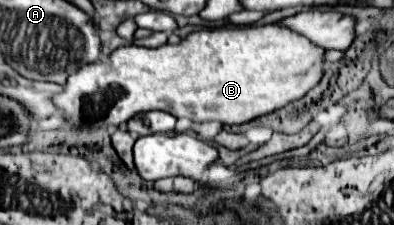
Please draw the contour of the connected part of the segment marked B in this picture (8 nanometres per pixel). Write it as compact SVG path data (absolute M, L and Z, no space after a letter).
M259 25L259 27L221 27L203 29L187 35L179 45L163 45L157 49L127 45L111 53L109 73L103 61L83 65L77 73L69 75L65 89L53 95L57 111L73 123L75 129L89 127L99 129L103 125L123 125L129 117L137 113L147 113L153 109L167 111L177 119L174 131L182 133L192 128L193 123L219 121L223 125L239 125L261 115L273 113L287 103L301 99L311 87L315 87L323 75L323 49L311 45L303 35L279 25Z

